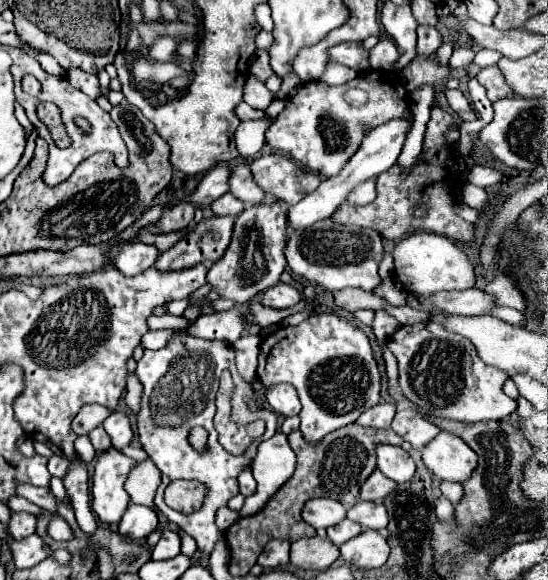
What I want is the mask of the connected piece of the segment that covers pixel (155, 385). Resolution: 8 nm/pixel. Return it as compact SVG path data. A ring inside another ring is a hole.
M180 332L164 348L160 348L156 352L146 350L142 360L138 362L136 376L144 386L142 408L136 416L138 418L138 436L140 436L140 442L142 442L142 448L146 450L146 454L154 460L154 464L162 472L162 484L156 492L154 502L156 502L158 510L170 522L174 522L178 528L182 528L184 532L188 532L196 540L198 552L212 554L214 546L222 538L222 532L218 530L218 526L214 522L216 510L220 506L226 506L226 502L232 496L238 494L238 482L236 482L238 472L242 468L250 466L250 460L254 460L259 444L276 434L278 418L270 408L258 406L258 410L252 410L246 404L246 400L254 400L254 390L250 388L250 384L236 370L234 348L228 342L222 342L222 340L202 340L202 338L192 336L188 332ZM222 370L232 372L232 378L234 378L234 384L236 384L236 390L238 390L236 402L240 404L240 410L248 408L250 414L254 414L254 418L260 418L260 420L266 422L264 434L258 440L254 440L242 456L228 454L218 444L218 436L216 436L216 430L212 426L214 396L216 396L216 390L218 390L218 378L220 378ZM194 426L204 426L208 430L208 446L210 448L208 448L206 454L194 452L194 448L188 444L188 432ZM178 478L198 480L198 482L204 482L208 486L206 502L204 502L202 510L196 512L196 516L178 514L164 504L164 488L172 480L178 480Z

